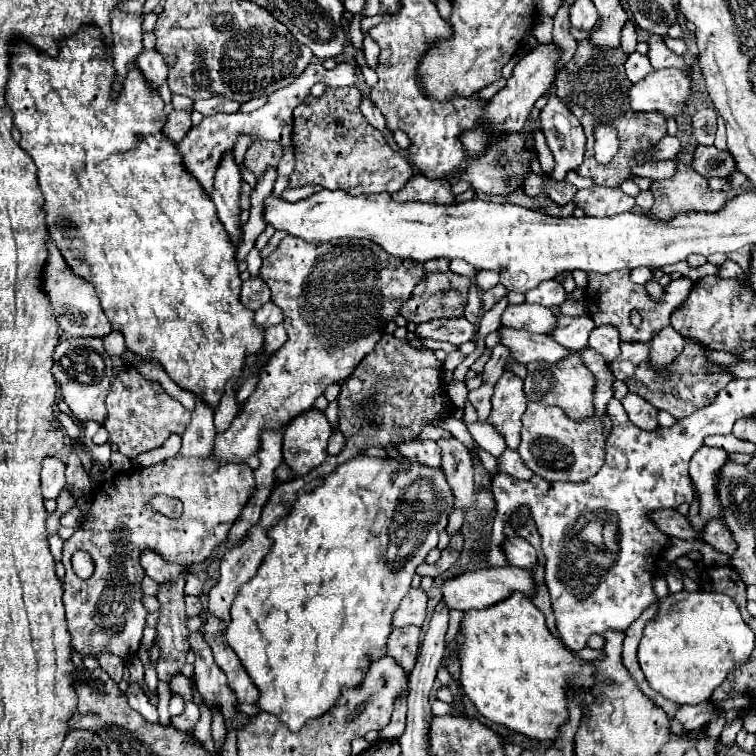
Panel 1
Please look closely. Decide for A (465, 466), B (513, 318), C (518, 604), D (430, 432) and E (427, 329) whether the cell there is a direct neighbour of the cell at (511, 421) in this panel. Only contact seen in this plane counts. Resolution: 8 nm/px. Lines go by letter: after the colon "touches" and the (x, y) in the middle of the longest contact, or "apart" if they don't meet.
A: apart
B: apart
C: apart
D: apart
E: apart

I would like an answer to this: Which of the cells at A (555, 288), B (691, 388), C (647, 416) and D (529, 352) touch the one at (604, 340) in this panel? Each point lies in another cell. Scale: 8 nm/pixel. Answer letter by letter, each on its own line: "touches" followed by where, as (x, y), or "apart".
A: apart
B: touches (618, 354)
C: apart
D: apart

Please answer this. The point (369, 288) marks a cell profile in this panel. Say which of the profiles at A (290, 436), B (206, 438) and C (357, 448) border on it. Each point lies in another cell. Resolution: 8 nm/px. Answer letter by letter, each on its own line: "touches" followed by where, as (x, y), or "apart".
A: touches (298, 414)
B: touches (213, 442)
C: touches (360, 360)

